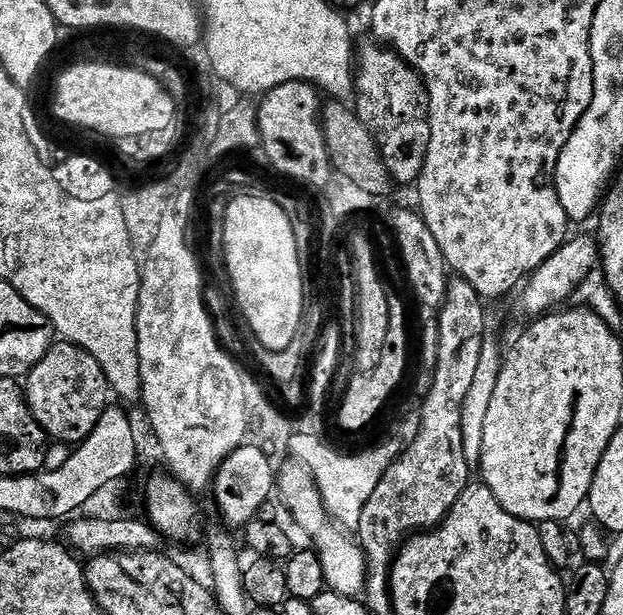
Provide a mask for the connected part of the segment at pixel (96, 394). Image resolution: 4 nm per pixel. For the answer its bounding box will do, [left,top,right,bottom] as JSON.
[24,343,111,446]

